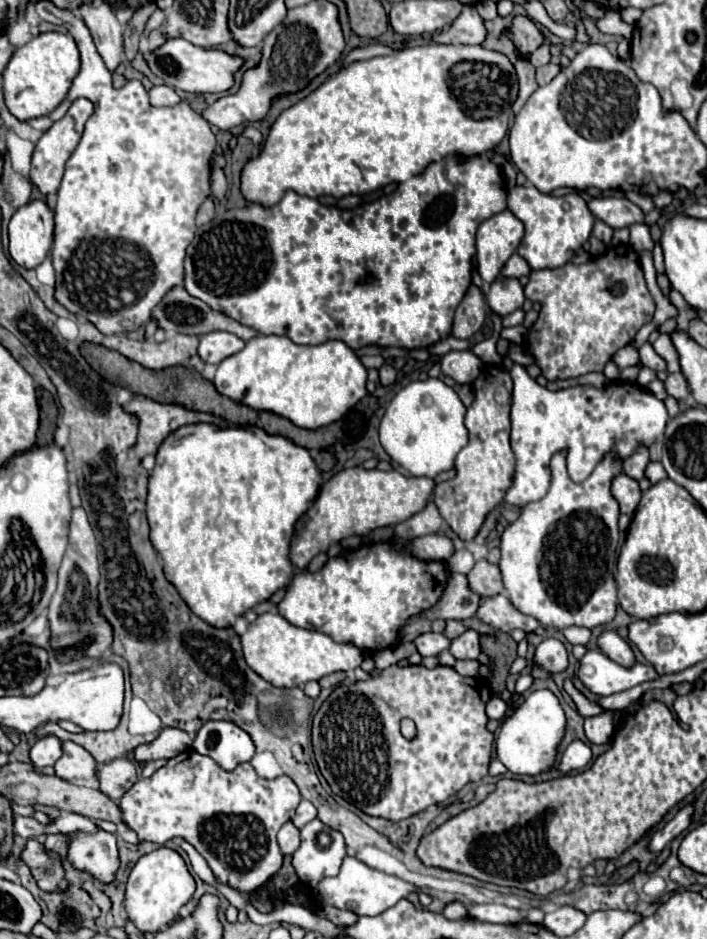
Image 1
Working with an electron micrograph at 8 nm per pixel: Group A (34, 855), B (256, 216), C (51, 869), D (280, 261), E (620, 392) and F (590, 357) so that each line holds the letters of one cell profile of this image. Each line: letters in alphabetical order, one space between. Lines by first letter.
A C
B D
E
F

